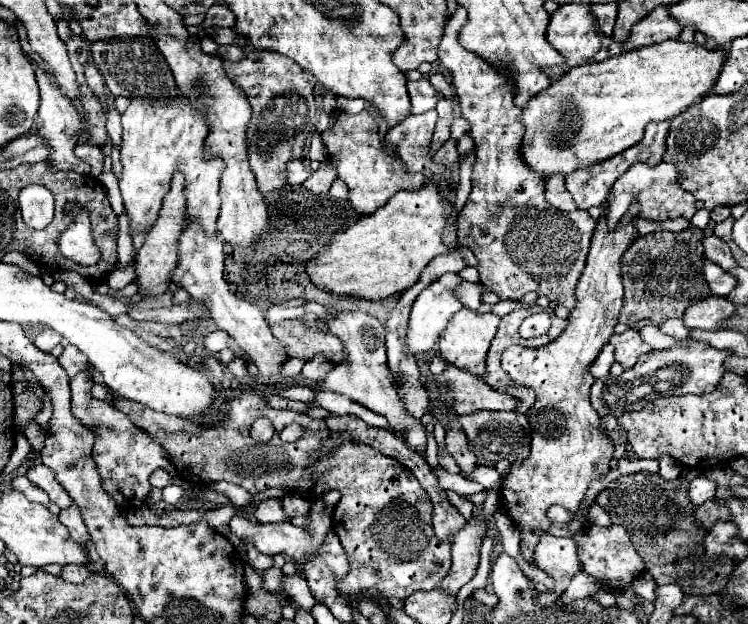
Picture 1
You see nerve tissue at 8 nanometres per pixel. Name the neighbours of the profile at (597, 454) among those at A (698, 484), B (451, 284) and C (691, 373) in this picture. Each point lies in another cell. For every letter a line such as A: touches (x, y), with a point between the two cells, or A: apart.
A: apart
B: apart
C: touches (590, 400)

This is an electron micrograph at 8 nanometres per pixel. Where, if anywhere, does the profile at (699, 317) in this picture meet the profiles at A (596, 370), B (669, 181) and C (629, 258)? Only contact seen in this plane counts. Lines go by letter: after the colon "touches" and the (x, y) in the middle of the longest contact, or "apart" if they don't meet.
A: apart
B: apart
C: touches (693, 301)

